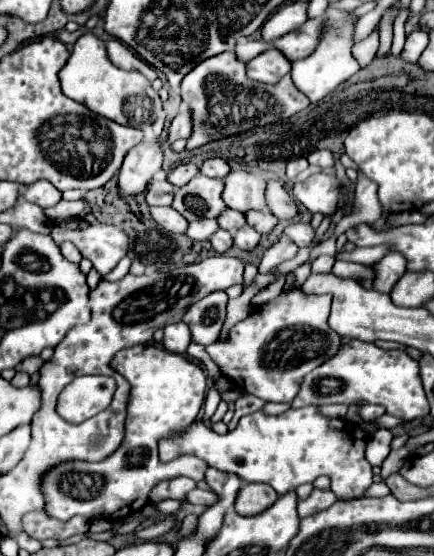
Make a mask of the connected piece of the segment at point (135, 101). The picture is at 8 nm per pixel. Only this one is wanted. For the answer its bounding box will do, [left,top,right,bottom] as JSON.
[60,33,162,127]

